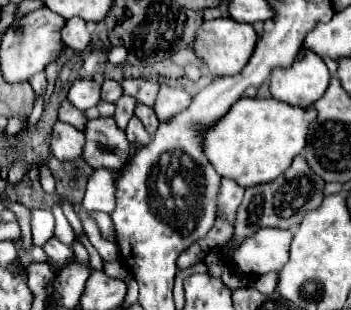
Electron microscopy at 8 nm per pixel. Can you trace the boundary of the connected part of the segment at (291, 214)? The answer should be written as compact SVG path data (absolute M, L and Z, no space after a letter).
M297 156L289 166L289 170L283 172L283 176L279 176L277 180L267 184L255 184L245 190L243 202L235 212L235 240L243 240L263 226L293 230L309 210L315 210L323 202L325 198L323 188L325 188L323 178L311 172L303 156Z

